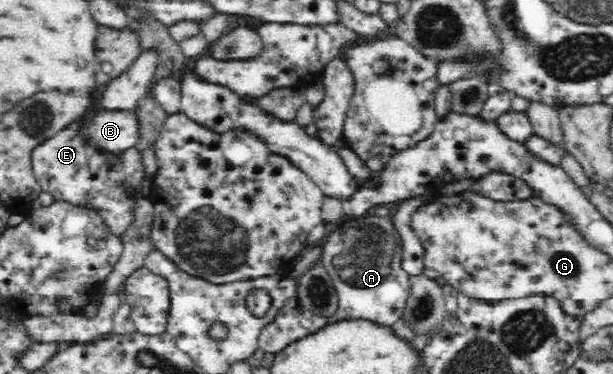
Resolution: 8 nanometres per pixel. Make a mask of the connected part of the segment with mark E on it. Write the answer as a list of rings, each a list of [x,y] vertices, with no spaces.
[[[78,121],[71,123],[65,129],[56,132],[47,140],[42,140],[38,145],[35,145],[31,152],[31,167],[38,184],[42,191],[49,192],[56,200],[67,200],[71,203],[83,205],[83,207],[95,207],[99,209],[100,214],[106,220],[108,228],[114,234],[120,234],[121,238],[125,238],[123,232],[125,228],[131,224],[131,209],[136,198],[129,197],[127,188],[135,186],[141,188],[141,182],[145,176],[145,168],[142,163],[142,156],[135,148],[129,148],[122,157],[122,164],[117,165],[117,161],[105,153],[99,153],[93,146],[87,146],[82,139],[82,136],[76,132],[78,129]]]

